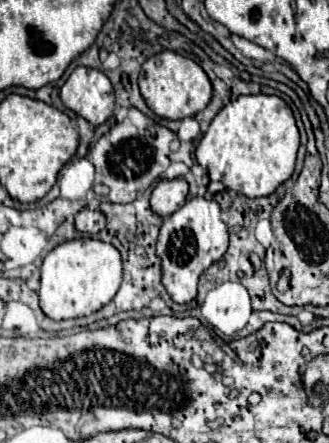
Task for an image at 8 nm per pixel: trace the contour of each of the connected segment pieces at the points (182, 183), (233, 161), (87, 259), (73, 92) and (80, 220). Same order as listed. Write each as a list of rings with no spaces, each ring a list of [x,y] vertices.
[[[174,178],[174,180],[160,180],[156,184],[156,188],[152,190],[152,198],[150,198],[150,208],[166,218],[170,214],[174,214],[188,196],[188,182],[182,178]]]
[[[252,94],[252,96],[238,96],[214,116],[210,128],[197,143],[194,154],[198,164],[208,170],[210,180],[220,180],[228,190],[244,194],[246,198],[262,198],[266,194],[272,194],[280,184],[284,184],[292,176],[298,146],[300,134],[288,104],[278,96]]]
[[[96,238],[70,240],[56,246],[40,268],[40,308],[52,320],[70,320],[90,316],[106,306],[118,292],[122,282],[122,260],[112,244]]]
[[[74,68],[60,88],[60,100],[66,108],[88,120],[92,126],[104,124],[114,110],[114,94],[108,76],[96,68]]]
[[[84,208],[76,214],[76,230],[78,232],[84,232],[84,234],[98,234],[106,224],[106,216],[100,212],[100,210],[90,210],[90,208]]]

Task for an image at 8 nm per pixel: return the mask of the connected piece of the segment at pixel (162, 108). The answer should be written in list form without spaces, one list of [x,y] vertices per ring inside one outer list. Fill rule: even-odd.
[[[164,50],[160,54],[150,56],[140,70],[140,94],[148,108],[166,120],[182,120],[190,118],[196,112],[204,110],[212,98],[212,84],[206,72],[190,58],[184,58],[176,52]]]

